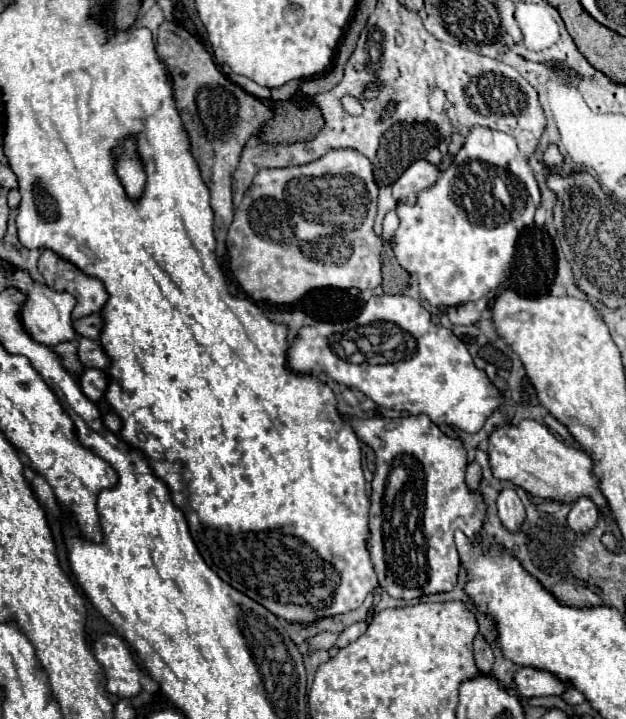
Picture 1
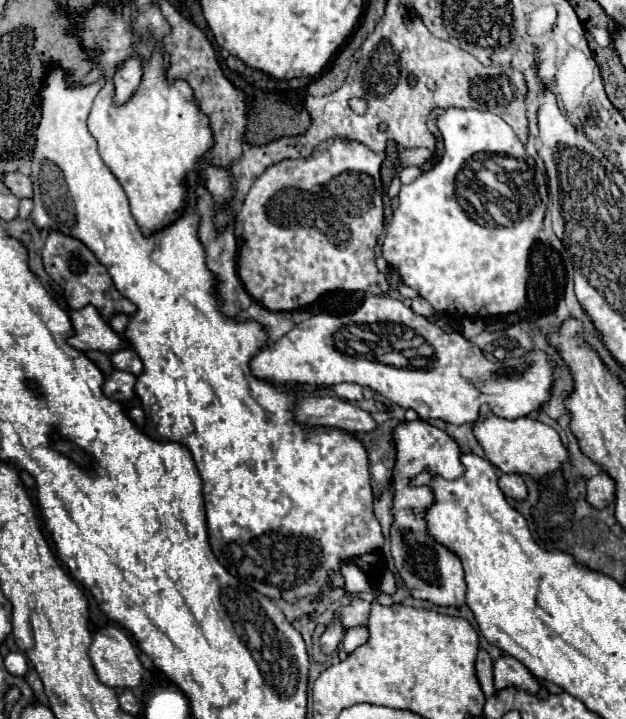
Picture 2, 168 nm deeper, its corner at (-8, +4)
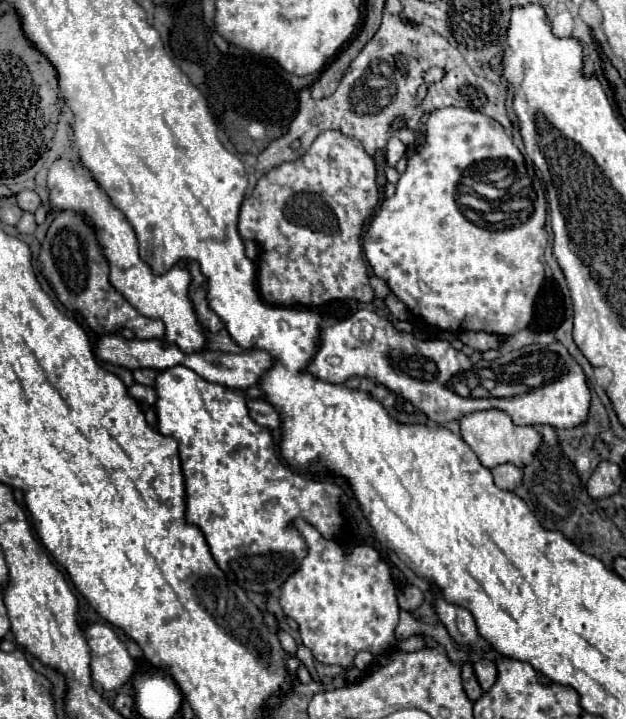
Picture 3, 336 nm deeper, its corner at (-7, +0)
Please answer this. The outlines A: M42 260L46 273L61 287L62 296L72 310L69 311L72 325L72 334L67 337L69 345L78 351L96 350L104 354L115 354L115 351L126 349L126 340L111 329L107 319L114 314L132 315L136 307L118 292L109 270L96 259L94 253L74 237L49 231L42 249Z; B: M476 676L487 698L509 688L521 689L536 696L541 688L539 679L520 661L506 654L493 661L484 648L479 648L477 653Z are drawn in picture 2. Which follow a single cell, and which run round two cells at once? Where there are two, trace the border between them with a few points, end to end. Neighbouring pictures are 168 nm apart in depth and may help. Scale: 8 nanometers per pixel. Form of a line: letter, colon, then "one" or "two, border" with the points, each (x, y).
A: two, border (72, 310), (89, 303), (106, 320)
B: two, border (493, 661), (493, 686), (497, 690)

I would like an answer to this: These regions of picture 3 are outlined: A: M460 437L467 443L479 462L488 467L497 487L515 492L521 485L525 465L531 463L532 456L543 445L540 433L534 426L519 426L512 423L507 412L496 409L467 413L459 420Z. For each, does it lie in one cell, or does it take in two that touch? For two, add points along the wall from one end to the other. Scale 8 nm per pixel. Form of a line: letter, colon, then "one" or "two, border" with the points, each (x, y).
A: two, border (521, 468), (510, 462), (503, 462), (496, 464), (490, 469)

